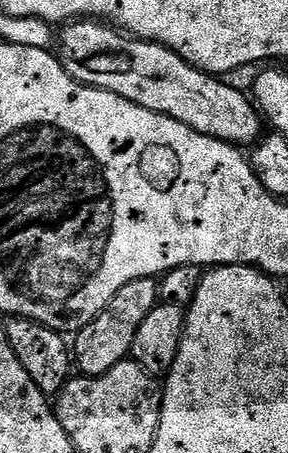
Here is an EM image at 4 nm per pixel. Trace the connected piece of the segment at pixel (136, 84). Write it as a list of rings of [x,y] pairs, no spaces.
[[[91,17],[82,21],[72,21],[66,24],[62,31],[63,36],[60,39],[58,36],[57,39],[57,58],[60,65],[71,74],[71,78],[79,83],[109,93],[117,93],[117,97],[125,97],[125,101],[133,101],[133,105],[141,105],[150,111],[168,115],[170,119],[189,125],[197,133],[231,143],[240,149],[250,148],[259,142],[261,115],[256,104],[246,95],[247,100],[237,88],[223,83],[227,81],[222,78],[208,75],[206,71],[197,70],[192,63],[186,63],[176,51],[171,51],[160,43],[134,38],[106,22],[96,21]]]

